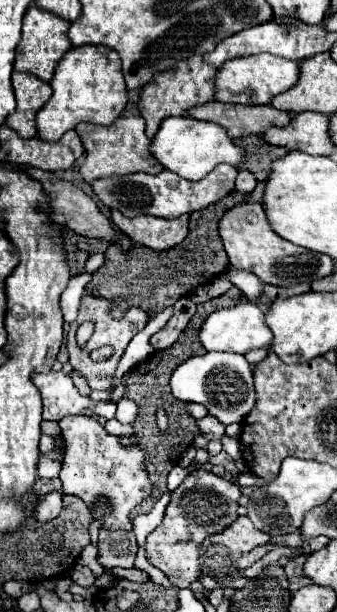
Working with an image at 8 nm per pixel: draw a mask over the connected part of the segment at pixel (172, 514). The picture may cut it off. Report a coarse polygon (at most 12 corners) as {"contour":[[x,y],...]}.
{"contour":[[201,467],[147,537],[173,585],[201,575],[201,543],[237,515],[241,487]]}

